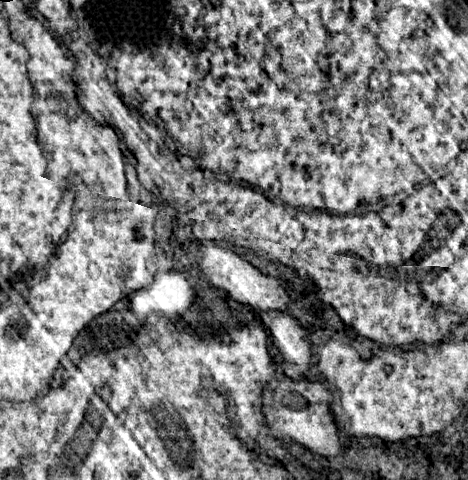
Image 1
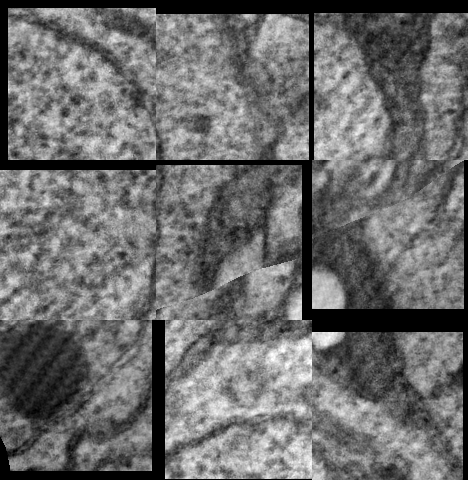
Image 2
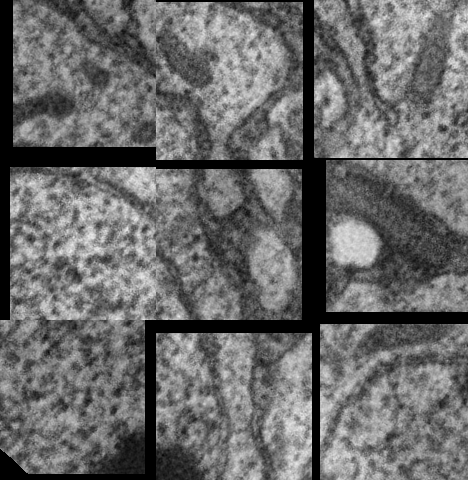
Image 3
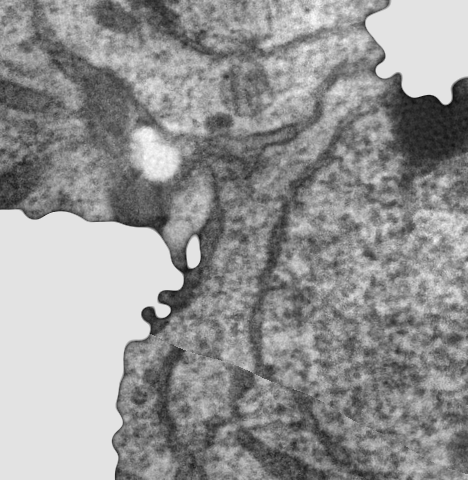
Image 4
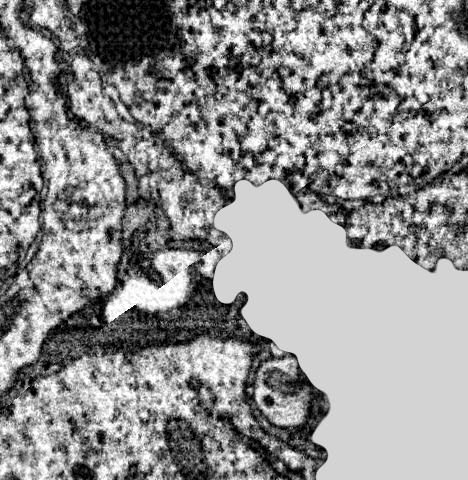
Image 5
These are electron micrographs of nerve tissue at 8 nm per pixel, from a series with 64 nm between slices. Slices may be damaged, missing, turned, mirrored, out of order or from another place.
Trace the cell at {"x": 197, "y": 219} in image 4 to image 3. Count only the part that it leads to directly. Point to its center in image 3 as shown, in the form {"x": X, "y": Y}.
{"x": 272, "y": 267}

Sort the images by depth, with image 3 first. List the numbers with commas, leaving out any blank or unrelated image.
3, 2, 5, 4, 1

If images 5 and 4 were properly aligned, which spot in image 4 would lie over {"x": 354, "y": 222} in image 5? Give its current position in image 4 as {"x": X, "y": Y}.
{"x": 238, "y": 339}

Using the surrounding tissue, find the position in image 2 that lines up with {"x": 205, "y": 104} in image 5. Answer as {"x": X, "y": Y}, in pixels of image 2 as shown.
{"x": 79, "y": 303}

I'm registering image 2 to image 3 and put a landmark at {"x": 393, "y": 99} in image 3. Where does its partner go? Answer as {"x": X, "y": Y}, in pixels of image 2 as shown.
{"x": 454, "y": 214}

